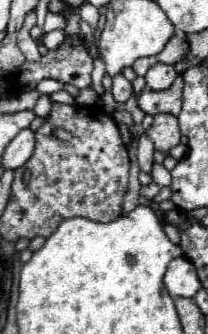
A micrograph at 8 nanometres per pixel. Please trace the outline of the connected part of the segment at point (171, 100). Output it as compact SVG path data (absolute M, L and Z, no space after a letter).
M179 75L169 89L163 89L163 91L145 89L139 95L139 107L149 115L157 115L157 113L179 115L179 111L181 111L181 91L183 91L183 77Z

